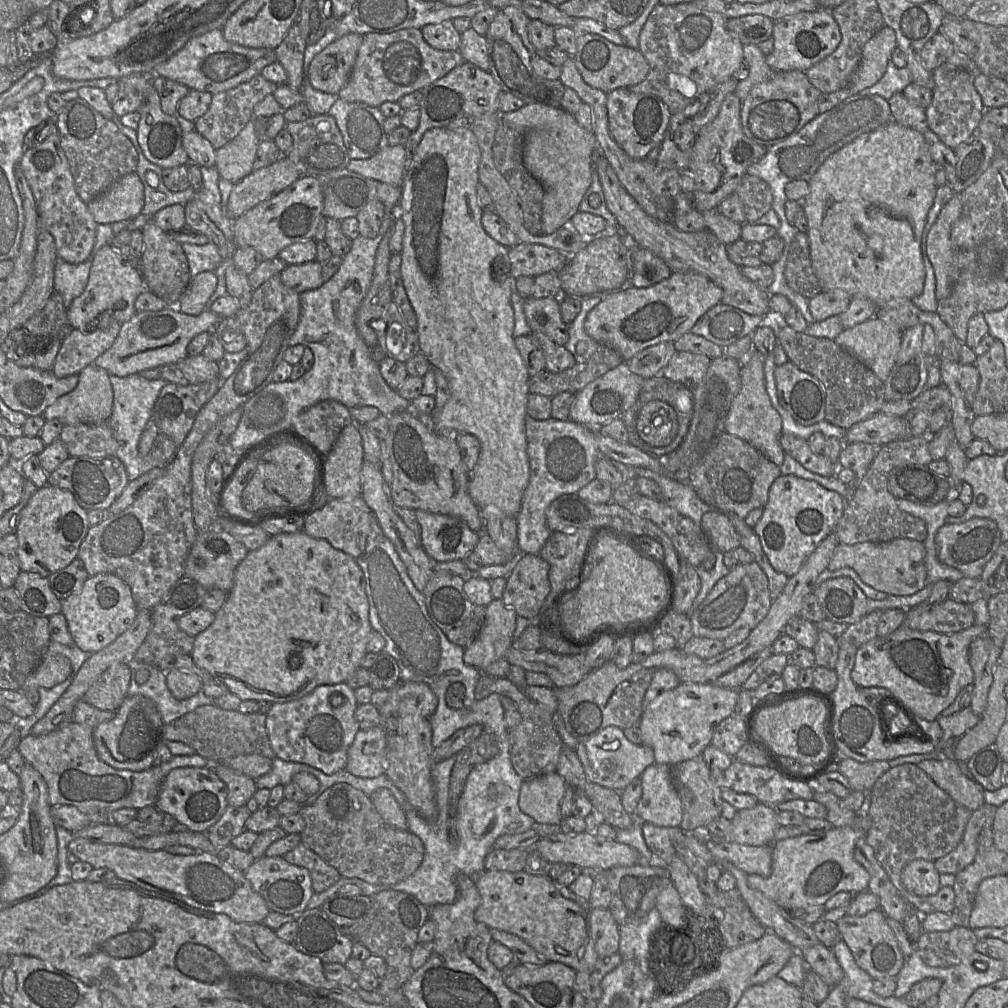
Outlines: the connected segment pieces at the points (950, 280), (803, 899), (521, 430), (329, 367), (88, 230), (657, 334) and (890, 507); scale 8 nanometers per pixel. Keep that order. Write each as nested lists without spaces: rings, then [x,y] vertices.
[[[954,193],[941,209],[927,236],[927,255],[935,273],[937,301],[950,295],[962,269],[976,258],[974,251],[956,250],[951,244],[951,231],[961,211],[960,194]]]
[[[866,813],[857,814],[857,825],[832,827],[825,834],[801,834],[774,842],[771,875],[762,877],[748,874],[749,887],[760,891],[788,911],[824,905],[839,892],[856,894],[866,891],[870,876],[855,860],[854,850],[856,842],[865,838],[871,826],[871,819]]]
[[[448,127],[433,128],[426,131],[417,146],[412,161],[403,177],[400,189],[401,199],[398,205],[398,217],[404,221],[405,230],[402,241],[401,275],[409,301],[417,316],[417,334],[420,351],[428,359],[431,368],[439,369],[445,376],[450,397],[436,418],[419,415],[430,428],[437,433],[468,433],[474,435],[480,442],[478,460],[469,473],[468,493],[474,504],[482,511],[482,514],[504,514],[515,518],[521,509],[522,497],[530,479],[530,467],[527,455],[527,439],[525,434],[525,418],[527,416],[527,397],[529,392],[529,375],[523,359],[515,346],[514,311],[511,304],[511,295],[514,291],[515,278],[507,274],[510,270],[510,262],[507,255],[509,248],[493,239],[482,225],[481,208],[477,197],[477,185],[479,183],[479,163],[481,150],[477,138],[470,128],[449,129]]]
[[[385,208],[378,235],[355,238],[339,270],[319,288],[300,294],[300,318],[289,346],[301,344],[310,348],[314,364],[295,381],[271,382],[242,406],[241,421],[229,439],[231,450],[241,452],[267,434],[293,424],[293,419],[302,411],[325,400],[340,402],[347,408],[375,407],[387,417],[404,410],[412,411],[408,407],[411,401],[401,397],[382,377],[372,349],[360,337],[355,325],[357,311],[372,282],[378,246],[393,223],[395,216]]]
[[[55,122],[52,132],[43,142],[26,148],[19,165],[34,196],[40,228],[53,236],[57,257],[72,264],[90,259],[94,253],[98,223],[76,191]]]
[[[672,273],[669,278],[646,288],[636,288],[630,284],[627,284],[619,290],[609,292],[608,295],[602,301],[600,301],[600,303],[598,303],[593,309],[590,310],[584,322],[584,330],[591,338],[596,340],[598,343],[607,345],[615,349],[622,356],[624,361],[628,362],[633,356],[635,356],[637,353],[647,347],[656,345],[661,342],[674,342],[683,334],[690,332],[691,328],[702,315],[704,315],[710,308],[712,308],[716,304],[721,303],[722,296],[723,291],[720,287],[715,285],[705,276],[698,273]]]
[[[928,435],[910,437],[877,447],[877,454],[866,474],[856,483],[852,497],[846,501],[844,513],[834,528],[838,542],[853,545],[863,542],[888,542],[908,538],[923,542],[927,537],[927,525],[921,518],[899,509],[896,498],[889,492],[888,479],[895,468],[907,465],[928,465],[933,461],[928,450]]]

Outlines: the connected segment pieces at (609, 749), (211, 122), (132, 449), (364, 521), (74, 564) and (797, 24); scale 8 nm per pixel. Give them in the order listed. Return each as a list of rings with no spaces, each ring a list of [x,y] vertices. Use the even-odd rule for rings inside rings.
[[[616,726],[605,727],[593,737],[579,742],[575,750],[590,782],[620,792],[655,763],[654,751],[651,747],[630,742],[623,730]]]
[[[260,74],[251,80],[224,92],[212,94],[207,112],[195,122],[196,131],[206,138],[215,150],[233,140],[254,118],[253,109],[267,95],[273,94],[279,85],[265,80]]]
[[[139,373],[125,377],[110,375],[110,382],[113,388],[113,407],[112,413],[107,420],[107,424],[113,431],[113,435],[118,442],[117,457],[125,466],[128,479],[134,480],[140,475],[160,466],[160,463],[148,456],[142,457],[138,451],[140,437],[146,426],[152,420],[152,411],[156,399],[161,389],[168,383],[164,379],[149,380],[142,377]]]
[[[361,496],[352,499],[330,499],[322,508],[305,518],[304,532],[325,539],[334,548],[357,559],[365,550],[374,515]]]
[[[76,558],[67,567],[49,575],[47,579],[54,595],[62,601],[79,593],[89,577],[84,563]]]
[[[828,9],[799,12],[775,22],[772,37],[773,51],[766,56],[767,64],[775,71],[806,71],[836,50],[841,42],[839,26]]]

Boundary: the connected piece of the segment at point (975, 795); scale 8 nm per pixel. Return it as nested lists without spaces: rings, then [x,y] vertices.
[[[955,759],[924,760],[917,766],[925,771],[955,802],[971,811],[978,810],[985,804],[983,786],[975,779],[964,775]]]

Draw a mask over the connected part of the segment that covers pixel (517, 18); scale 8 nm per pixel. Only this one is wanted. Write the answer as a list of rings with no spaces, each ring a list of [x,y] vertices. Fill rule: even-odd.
[[[515,6],[498,10],[485,34],[489,58],[489,72],[503,92],[521,99],[525,104],[541,103],[555,108],[561,107],[566,87],[558,80],[548,80],[536,75],[533,60],[538,56],[531,43],[528,26],[530,18]]]

